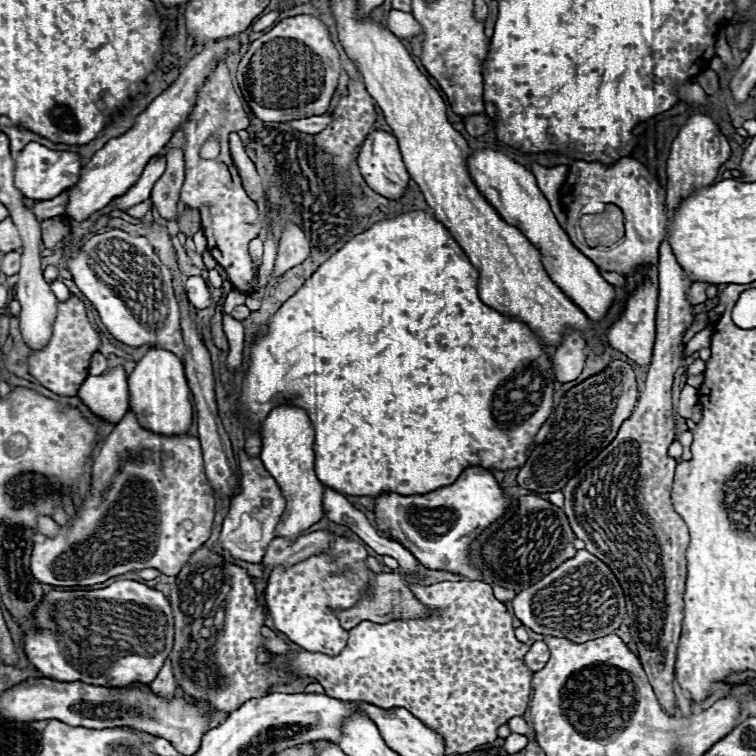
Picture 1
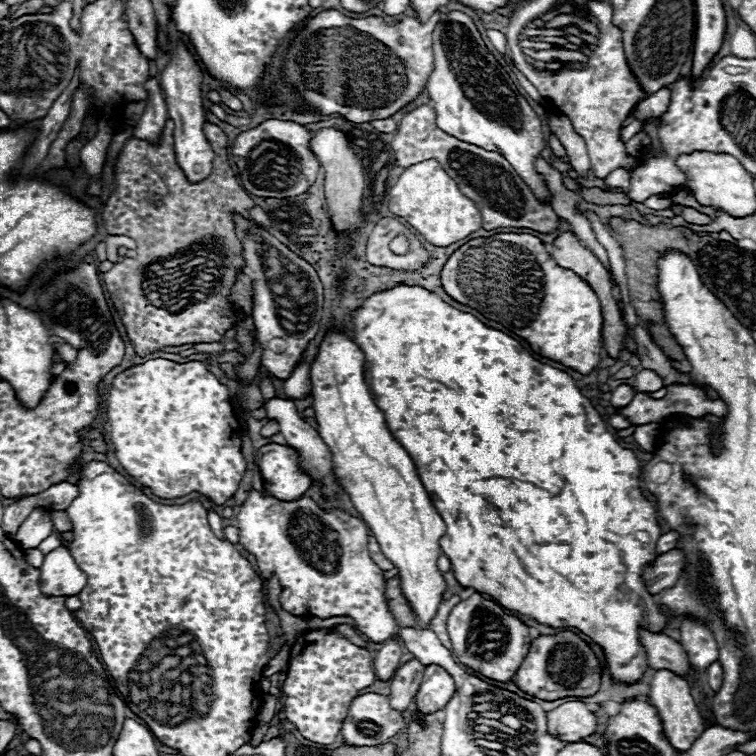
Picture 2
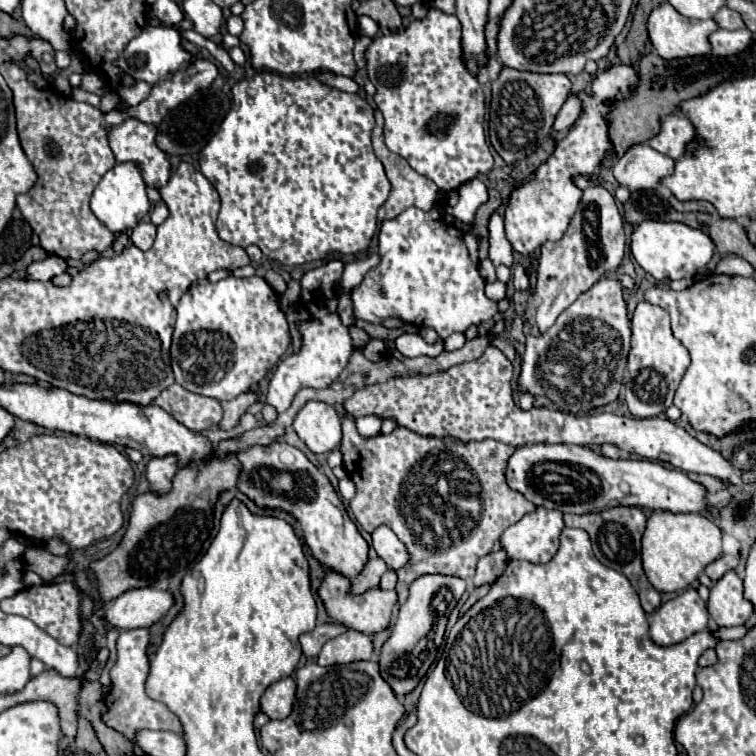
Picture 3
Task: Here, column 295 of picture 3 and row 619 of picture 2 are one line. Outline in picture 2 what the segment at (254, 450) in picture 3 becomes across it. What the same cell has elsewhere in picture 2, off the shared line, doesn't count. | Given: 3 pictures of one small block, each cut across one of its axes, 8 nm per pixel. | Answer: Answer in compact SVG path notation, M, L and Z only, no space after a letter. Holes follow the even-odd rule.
M474 592L468 600L462 600L452 608L446 620L446 630L456 660L476 670L478 674L498 682L510 682L514 678L530 644L528 626L524 626L516 616L504 614L504 608L500 604L482 598L482 594L478 592Z

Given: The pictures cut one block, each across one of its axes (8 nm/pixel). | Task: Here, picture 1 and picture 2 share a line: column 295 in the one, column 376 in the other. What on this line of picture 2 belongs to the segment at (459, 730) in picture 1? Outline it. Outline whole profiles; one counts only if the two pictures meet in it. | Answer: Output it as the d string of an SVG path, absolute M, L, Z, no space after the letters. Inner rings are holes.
M388 640L374 656L374 672L378 678L388 680L392 678L392 674L396 672L396 668L400 666L400 658L402 658L402 646L398 640Z

